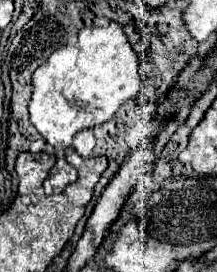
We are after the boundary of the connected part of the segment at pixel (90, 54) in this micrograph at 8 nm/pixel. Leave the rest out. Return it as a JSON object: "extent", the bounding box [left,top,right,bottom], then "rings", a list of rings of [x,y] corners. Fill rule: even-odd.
{"extent":[29,22,141,150],"rings":[[[109,22],[109,26],[103,26],[103,28],[81,28],[77,44],[59,48],[47,58],[45,64],[41,64],[33,72],[33,92],[29,102],[31,124],[45,138],[45,142],[51,144],[55,150],[67,148],[71,146],[73,136],[79,130],[93,128],[97,124],[107,122],[119,110],[121,104],[137,96],[139,88],[141,88],[141,74],[139,74],[137,54],[133,52],[121,24]]]}

